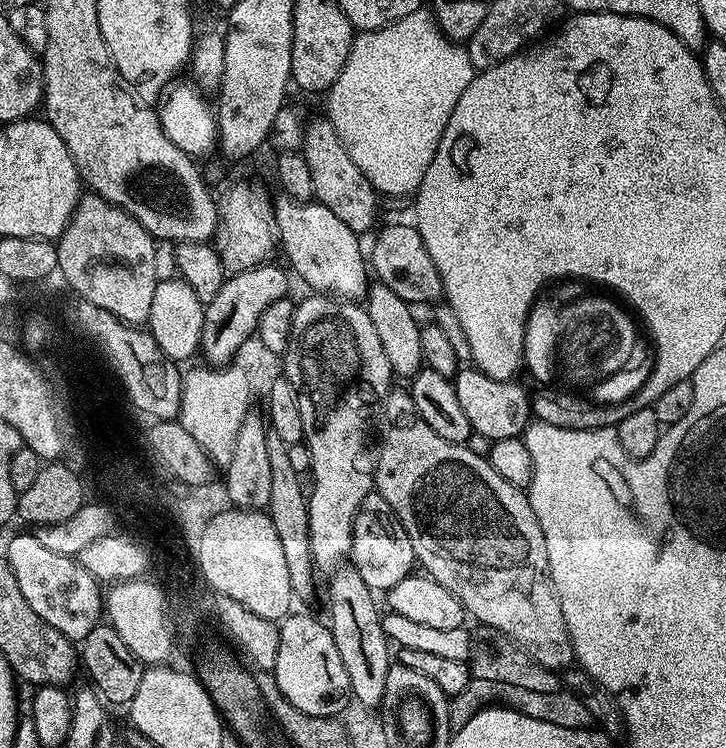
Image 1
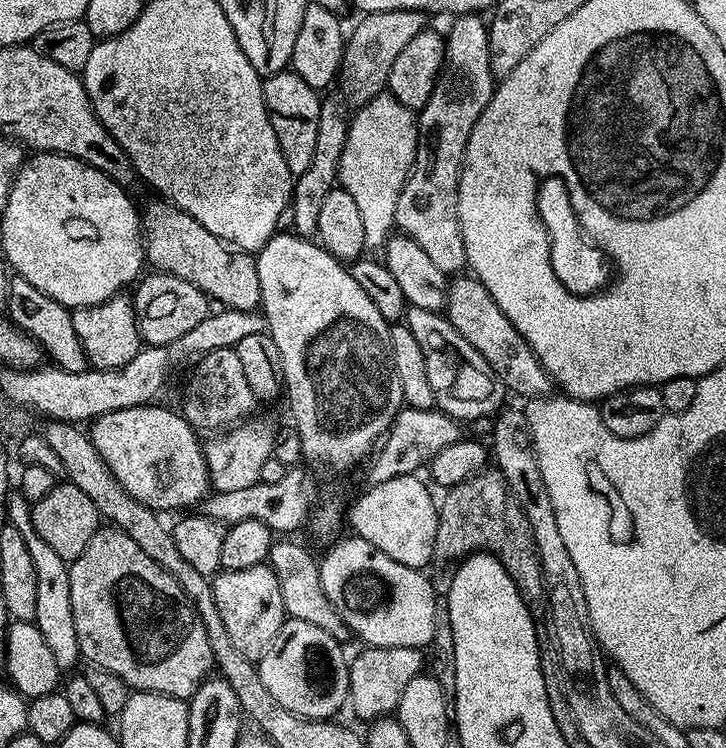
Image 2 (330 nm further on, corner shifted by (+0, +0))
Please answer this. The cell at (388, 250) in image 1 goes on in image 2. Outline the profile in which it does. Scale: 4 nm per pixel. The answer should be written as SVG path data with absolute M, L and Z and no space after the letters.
M456 274L447 281L442 312L454 330L458 330L458 334L462 334L462 338L466 338L466 342L470 342L470 346L474 346L474 350L478 350L478 354L490 362L490 370L494 370L509 393L517 392L523 398L535 398L549 391L550 381L540 360L518 334L518 330L514 330L510 318L498 310L498 304L494 298L490 298L490 290L486 290L486 286L482 286L475 276Z

